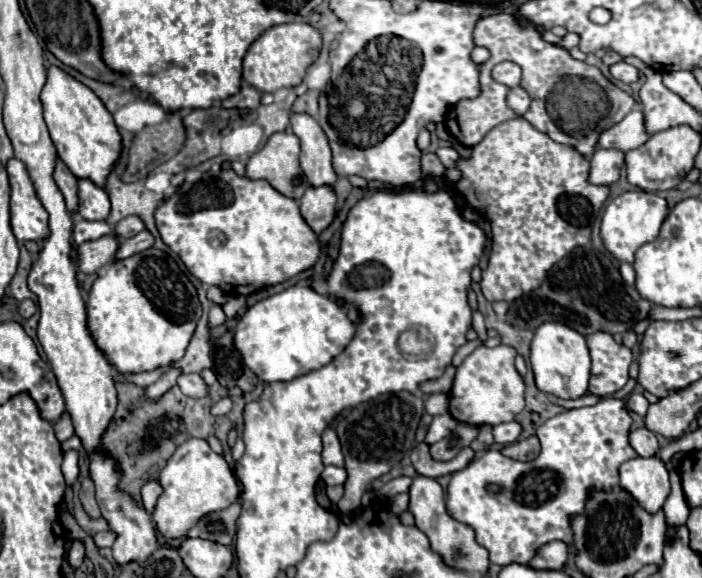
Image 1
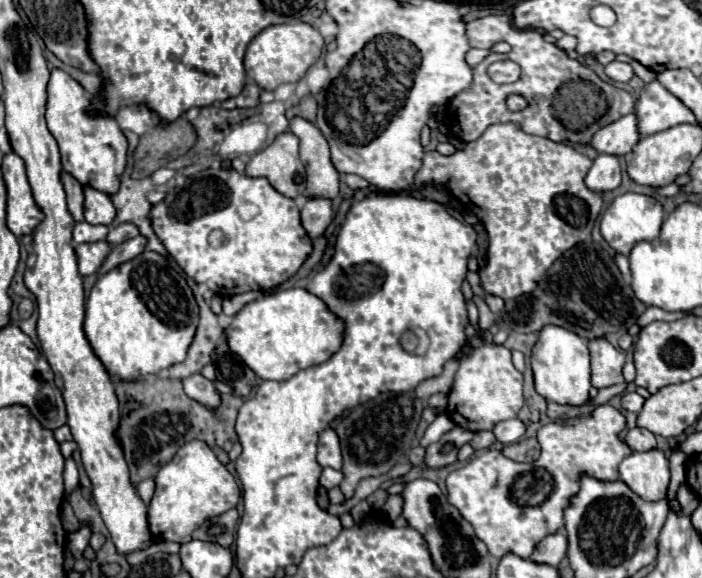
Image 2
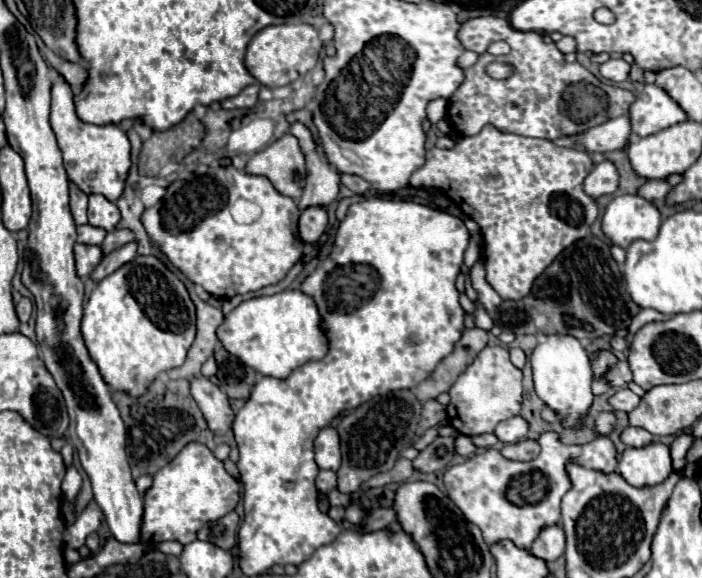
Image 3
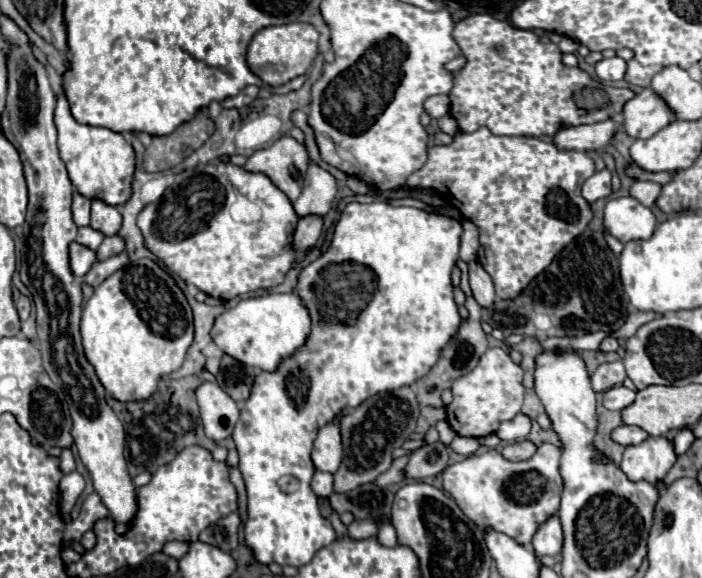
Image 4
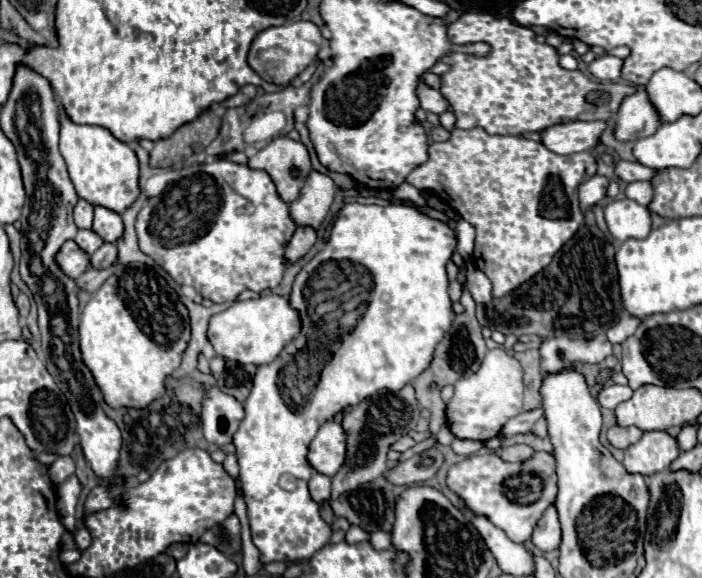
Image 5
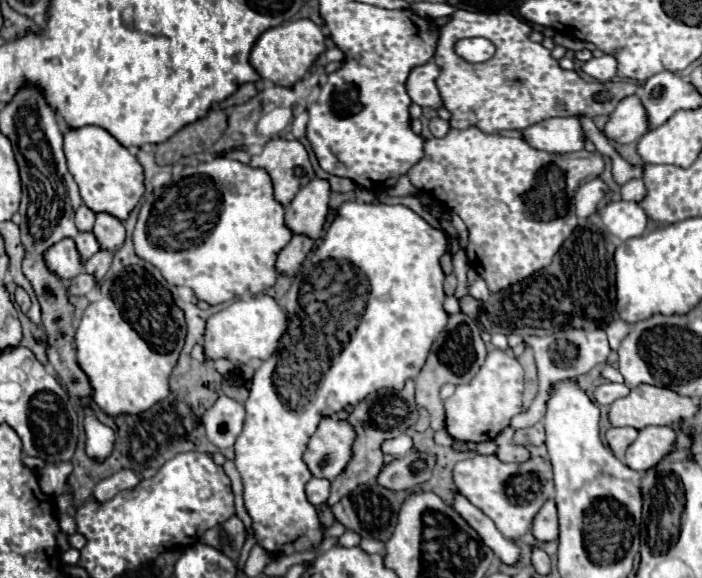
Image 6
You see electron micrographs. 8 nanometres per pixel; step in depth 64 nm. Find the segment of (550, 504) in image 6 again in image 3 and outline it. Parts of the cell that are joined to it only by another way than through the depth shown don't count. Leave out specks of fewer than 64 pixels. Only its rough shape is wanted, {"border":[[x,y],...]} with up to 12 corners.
{"border":[[560,526],[544,528],[534,540],[532,556],[554,562],[564,554]]}

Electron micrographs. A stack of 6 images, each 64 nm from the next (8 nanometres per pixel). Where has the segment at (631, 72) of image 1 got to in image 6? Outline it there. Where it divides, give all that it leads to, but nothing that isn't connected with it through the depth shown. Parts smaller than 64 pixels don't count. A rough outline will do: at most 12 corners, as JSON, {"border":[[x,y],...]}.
{"border":[[610,54],[588,60],[582,70],[608,82],[616,76],[616,58]]}

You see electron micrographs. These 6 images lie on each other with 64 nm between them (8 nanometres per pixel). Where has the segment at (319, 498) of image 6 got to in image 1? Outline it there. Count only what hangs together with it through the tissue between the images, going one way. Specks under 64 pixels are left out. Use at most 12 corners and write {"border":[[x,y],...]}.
{"border":[[326,466],[322,480],[328,486],[344,484],[346,470]]}

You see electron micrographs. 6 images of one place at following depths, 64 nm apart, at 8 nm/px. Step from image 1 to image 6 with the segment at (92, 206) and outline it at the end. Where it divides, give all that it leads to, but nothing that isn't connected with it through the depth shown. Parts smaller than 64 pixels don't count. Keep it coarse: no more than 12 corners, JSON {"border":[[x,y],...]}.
{"border":[[96,214],[92,232],[100,248],[116,252],[126,238],[124,224]]}

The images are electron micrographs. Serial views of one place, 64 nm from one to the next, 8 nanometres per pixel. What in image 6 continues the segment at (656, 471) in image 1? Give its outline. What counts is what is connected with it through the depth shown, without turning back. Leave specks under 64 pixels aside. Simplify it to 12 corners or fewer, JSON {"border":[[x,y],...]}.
{"border":[[648,426],[626,450],[636,472],[654,468],[672,452],[676,432]]}

